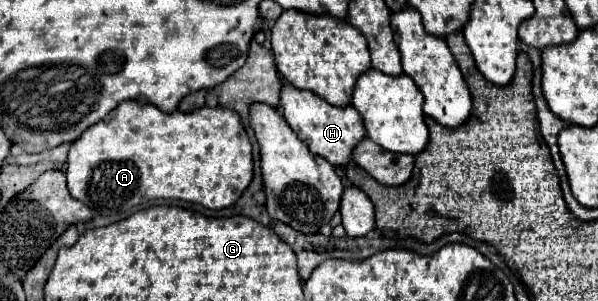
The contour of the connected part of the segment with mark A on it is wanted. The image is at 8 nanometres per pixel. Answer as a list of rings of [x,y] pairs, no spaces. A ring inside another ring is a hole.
[[[122,101],[108,117],[88,127],[68,153],[70,195],[100,215],[116,215],[140,205],[144,199],[182,199],[208,209],[230,207],[254,179],[252,145],[240,115],[228,107],[202,107],[192,113],[162,113],[152,105]]]

